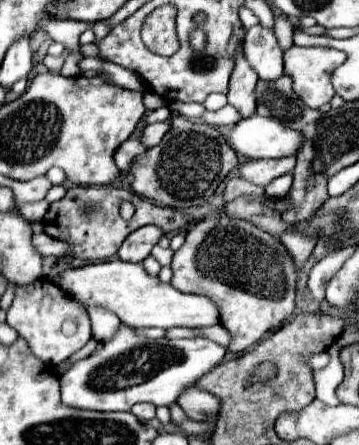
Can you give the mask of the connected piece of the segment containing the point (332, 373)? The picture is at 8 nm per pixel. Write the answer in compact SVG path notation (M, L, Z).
M335 342L329 350L329 364L323 370L315 370L313 378L315 378L315 386L317 386L317 400L329 404L329 406L337 406L341 404L335 396L335 388L341 384L343 380L343 364L341 364L341 346Z

